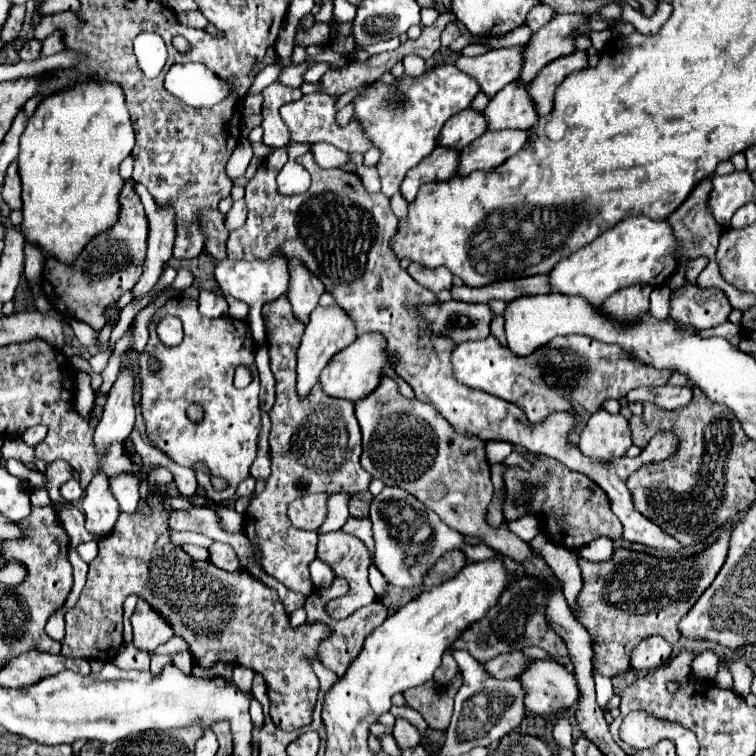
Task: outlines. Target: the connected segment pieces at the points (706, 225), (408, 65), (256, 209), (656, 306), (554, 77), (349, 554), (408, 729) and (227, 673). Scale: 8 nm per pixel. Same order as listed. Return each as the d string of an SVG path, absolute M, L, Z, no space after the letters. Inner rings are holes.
M712 178L698 182L684 204L672 216L668 216L668 222L672 224L676 238L680 240L680 256L714 258L716 254L722 226L712 218L712 212L708 212L710 192Z
M406 56L402 60L402 64L404 64L408 76L414 76L416 78L416 76L422 76L424 74L424 60L420 56Z
M288 146L276 148L258 168L256 176L246 184L246 206L248 206L248 220L242 228L230 232L228 238L228 258L234 260L252 260L252 258L264 258L270 256L270 252L280 246L286 258L296 256L300 262L304 262L308 266L308 270L312 270L316 276L320 276L320 280L324 282L326 290L336 298L336 304L342 306L348 316L356 322L356 330L358 334L364 332L382 332L388 340L388 350L394 362L396 352L400 354L400 360L396 364L396 372L398 376L402 376L414 390L416 398L420 402L432 404L454 428L464 428L466 434L478 436L482 442L510 442L510 444L520 444L539 455L552 456L556 460L560 460L564 466L568 466L570 470L576 470L584 476L588 476L592 482L596 482L610 498L612 510L618 516L618 520L624 526L624 540L632 542L632 544L644 544L648 548L658 550L660 554L668 554L672 558L682 556L684 546L674 540L672 536L668 536L660 526L656 526L652 520L648 520L646 516L642 516L632 502L632 496L626 488L626 480L630 476L630 472L636 472L640 466L644 464L654 464L654 462L664 462L668 458L672 458L676 454L678 448L678 438L674 436L674 432L670 434L662 434L658 432L650 444L642 450L642 454L638 458L628 458L622 456L620 460L612 460L612 464L596 464L596 460L588 460L586 456L580 456L578 448L572 448L566 440L568 430L576 424L576 418L570 412L554 412L550 414L543 422L539 424L528 424L524 412L520 412L520 408L516 408L514 404L508 404L506 400L500 400L492 394L486 394L482 390L472 390L468 386L464 386L462 382L456 380L454 370L452 370L452 350L454 350L454 342L448 336L436 336L422 320L420 320L420 312L418 306L424 304L436 304L438 298L434 292L428 292L426 288L422 288L420 284L416 284L416 280L412 280L408 276L406 270L400 268L400 262L396 260L396 256L392 256L392 250L388 246L392 232L396 232L396 224L398 218L394 216L392 208L390 208L390 200L378 192L378 194L370 194L366 192L366 188L362 186L362 180L358 174L354 172L344 172L344 170L324 170L314 162L312 152L306 152L302 156L296 158L298 164L304 164L304 168L310 172L312 176L312 184L310 190L298 196L284 196L278 192L276 186L276 176L282 170L282 166L286 164L288 158Z
M662 284L660 288L654 288L652 292L652 304L650 304L650 314L656 318L666 318L670 310L670 286Z
M578 50L550 62L544 70L540 70L540 74L528 84L528 88L532 88L532 98L536 100L536 110L540 112L540 116L546 118L552 114L554 94L556 94L556 88L562 84L562 80L568 74L584 68L588 68L588 54Z
M342 530L340 532L328 532L328 534L318 538L318 558L324 560L326 564L332 564L332 570L336 572L336 576L346 578L348 584L350 584L350 590L348 590L346 596L328 602L328 608L326 608L328 616L332 616L334 620L342 620L342 618L350 616L354 610L358 610L360 606L372 604L376 600L376 594L374 594L374 590L372 590L372 586L368 582L370 556L368 556L366 546L358 538L342 532Z
M396 718L396 724L394 724L394 740L398 744L400 750L404 748L412 748L412 746L418 746L420 744L420 734L418 730L408 722L408 720L402 720L402 718Z
M218 661L215 664L216 665L212 666L211 668L202 669L202 667L198 666L195 662L193 662L192 674L200 678L220 676L222 678L226 678L226 680L231 680L233 666L230 663L224 664L224 662L222 661ZM219 664L222 664L222 665L219 665Z

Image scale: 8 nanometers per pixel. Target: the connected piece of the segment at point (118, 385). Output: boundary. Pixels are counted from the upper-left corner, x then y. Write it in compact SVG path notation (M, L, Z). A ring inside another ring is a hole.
M124 366L110 388L102 418L96 426L96 448L102 454L108 444L124 442L134 428L134 370Z

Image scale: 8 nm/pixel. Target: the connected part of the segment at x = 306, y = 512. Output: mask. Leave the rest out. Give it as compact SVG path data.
M310 494L304 498L296 498L288 506L288 518L294 528L300 530L316 530L324 524L328 514L328 494Z

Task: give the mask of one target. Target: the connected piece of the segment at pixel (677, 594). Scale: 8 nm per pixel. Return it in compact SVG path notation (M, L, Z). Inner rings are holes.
M722 532L720 540L712 548L706 548L700 556L684 560L684 562L658 560L654 556L646 556L640 552L622 550L622 548L616 550L612 554L612 558L606 562L590 562L590 560L580 558L580 570L582 570L582 580L584 580L584 588L578 596L578 604L582 608L580 622L590 630L590 634L598 642L596 644L596 670L600 674L604 674L608 678L624 674L630 668L632 648L648 636L658 634L664 640L668 640L670 644L678 642L678 638L680 638L678 624L690 612L690 608L696 604L700 594L716 578L716 572L720 570L720 566L726 560L726 554L728 554L728 540L730 540L730 532Z

